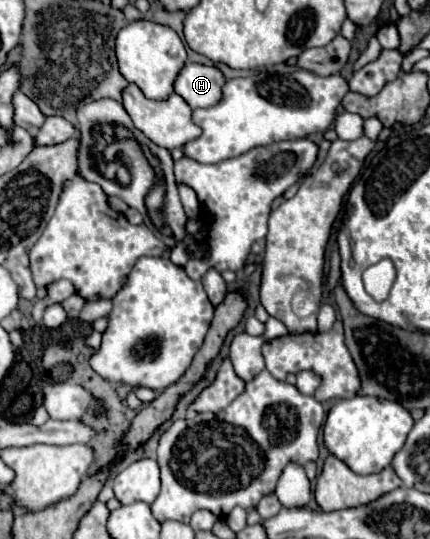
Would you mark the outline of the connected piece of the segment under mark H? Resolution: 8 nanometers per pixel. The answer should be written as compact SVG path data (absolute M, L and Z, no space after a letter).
M185 63L179 79L175 81L175 93L181 95L193 109L213 107L223 99L225 75L215 65Z

